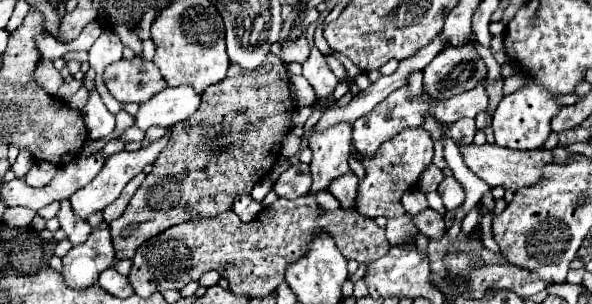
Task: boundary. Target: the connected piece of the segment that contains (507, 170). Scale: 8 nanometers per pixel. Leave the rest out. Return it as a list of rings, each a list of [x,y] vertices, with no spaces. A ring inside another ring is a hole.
[[[458,144],[458,150],[464,158],[464,164],[480,178],[484,180],[488,186],[504,186],[508,190],[518,190],[524,186],[532,186],[540,180],[540,168],[548,162],[564,162],[570,154],[564,148],[556,148],[556,156],[552,150],[508,150],[502,148],[498,144]]]

